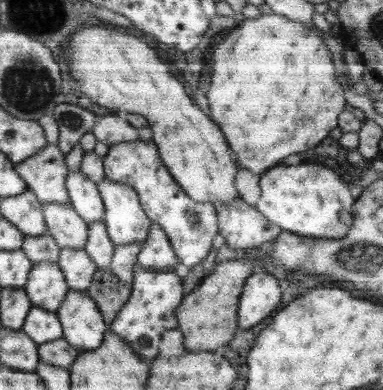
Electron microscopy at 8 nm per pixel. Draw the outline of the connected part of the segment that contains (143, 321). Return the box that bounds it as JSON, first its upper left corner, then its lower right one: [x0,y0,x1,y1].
[112,266,186,360]

